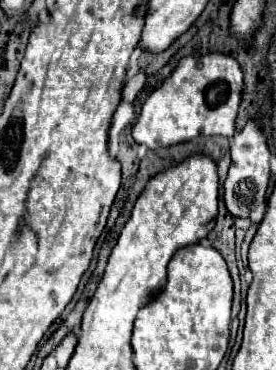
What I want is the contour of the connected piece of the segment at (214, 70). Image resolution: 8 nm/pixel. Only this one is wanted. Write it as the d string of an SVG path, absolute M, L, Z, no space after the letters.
M209 53L203 57L185 57L179 61L179 65L171 73L171 77L163 85L159 85L143 103L139 119L133 125L133 139L139 145L147 145L147 149L151 149L151 151L157 151L163 147L173 147L173 145L185 143L187 139L197 139L201 135L233 137L241 91L243 91L243 73L241 73L239 63L233 57L217 55L217 53Z

